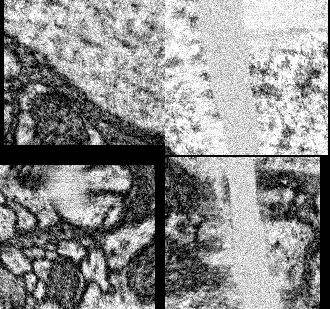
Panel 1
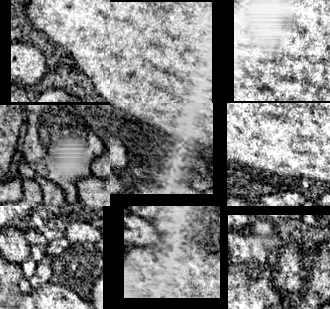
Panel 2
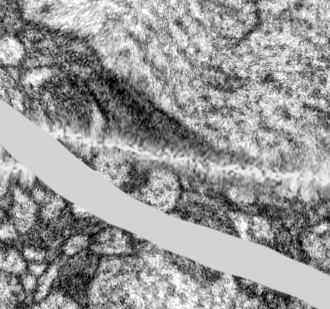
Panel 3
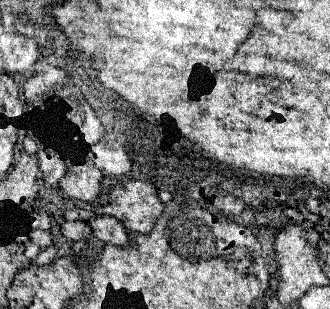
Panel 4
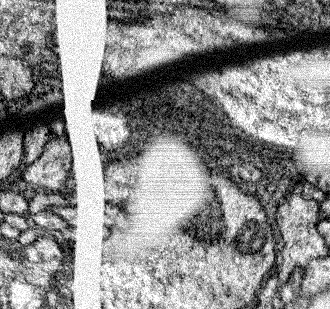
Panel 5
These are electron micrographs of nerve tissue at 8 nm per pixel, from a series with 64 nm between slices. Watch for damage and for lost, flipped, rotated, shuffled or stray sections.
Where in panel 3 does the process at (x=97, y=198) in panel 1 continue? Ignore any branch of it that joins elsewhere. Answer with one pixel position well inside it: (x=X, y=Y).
(x=112, y=170)

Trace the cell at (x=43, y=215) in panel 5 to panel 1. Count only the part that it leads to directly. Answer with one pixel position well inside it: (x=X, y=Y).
(x=74, y=251)

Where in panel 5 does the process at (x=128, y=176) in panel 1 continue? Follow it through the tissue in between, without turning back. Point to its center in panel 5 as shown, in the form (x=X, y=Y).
(x=107, y=125)

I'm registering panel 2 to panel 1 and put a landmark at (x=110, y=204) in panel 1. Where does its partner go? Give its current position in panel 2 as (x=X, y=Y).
(x=117, y=178)

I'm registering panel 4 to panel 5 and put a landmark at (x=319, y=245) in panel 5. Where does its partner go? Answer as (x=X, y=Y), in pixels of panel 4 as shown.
(x=313, y=266)

